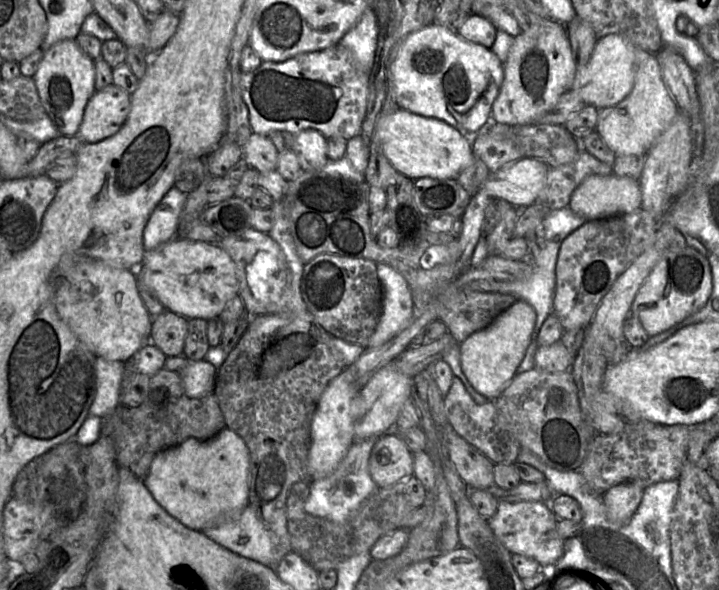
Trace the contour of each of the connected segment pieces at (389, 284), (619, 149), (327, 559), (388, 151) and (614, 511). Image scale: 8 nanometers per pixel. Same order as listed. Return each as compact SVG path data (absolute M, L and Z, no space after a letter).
M376 264L376 269L383 291L382 314L367 348L384 345L408 328L417 315L405 278L387 264Z
M636 47L635 70L635 82L629 95L614 106L598 109L595 131L617 156L647 155L680 111L663 81L655 54Z
M413 475L397 484L374 491L365 498L350 518L344 523L337 523L324 518L312 516L305 512L305 503L311 490L312 481L301 481L293 485L287 499L286 518L287 529L290 535L291 549L318 572L337 569L337 566L356 554L370 551L375 543L384 535L401 529L404 517L416 508L424 505L427 500L427 491L421 482Z
M401 108L379 116L375 134L384 155L394 169L413 181L421 177L455 179L476 159L466 134L441 120L414 114Z
M624 482L611 487L603 494L608 517L616 523L627 522L639 507L645 488L642 482Z

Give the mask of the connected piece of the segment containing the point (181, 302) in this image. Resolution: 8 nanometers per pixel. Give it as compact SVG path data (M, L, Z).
M173 238L145 253L142 264L135 271L168 310L187 319L206 321L217 317L226 303L239 294L235 265L229 253L218 244Z

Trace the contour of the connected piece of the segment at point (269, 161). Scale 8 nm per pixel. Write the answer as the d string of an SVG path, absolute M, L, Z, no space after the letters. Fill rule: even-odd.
M252 132L242 147L242 157L250 167L268 172L276 170L278 151L267 136Z

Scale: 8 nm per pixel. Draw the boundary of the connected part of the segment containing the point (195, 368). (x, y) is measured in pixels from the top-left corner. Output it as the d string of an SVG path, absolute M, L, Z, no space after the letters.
M189 360L179 371L185 394L202 398L214 392L218 369L206 360Z

